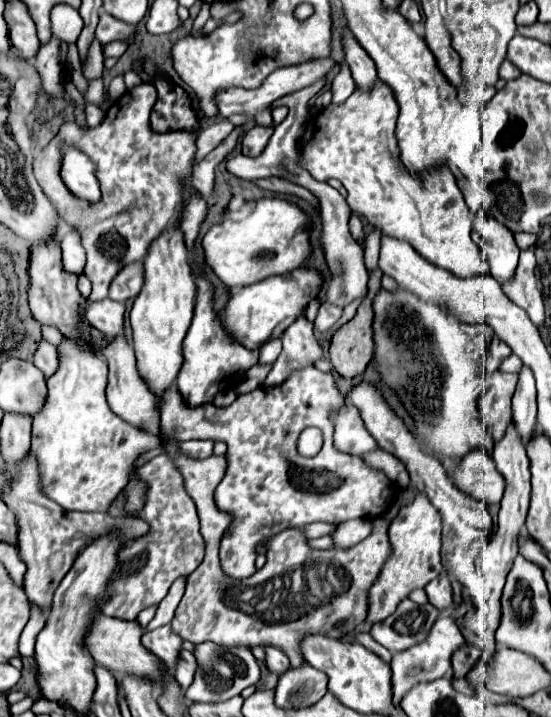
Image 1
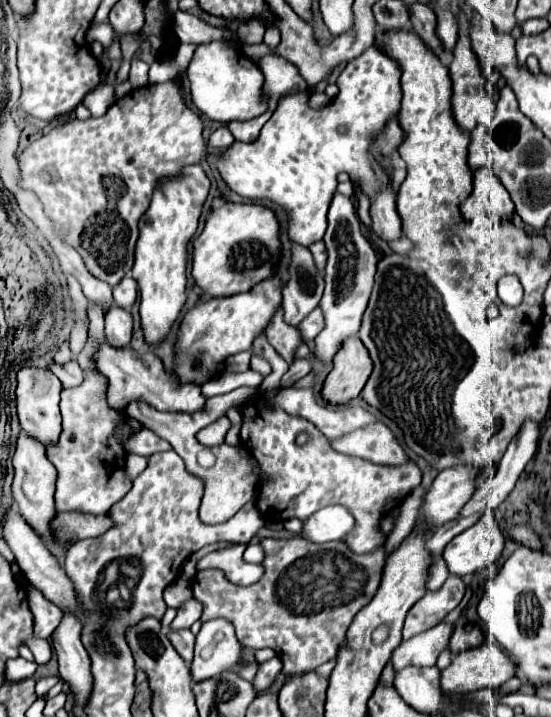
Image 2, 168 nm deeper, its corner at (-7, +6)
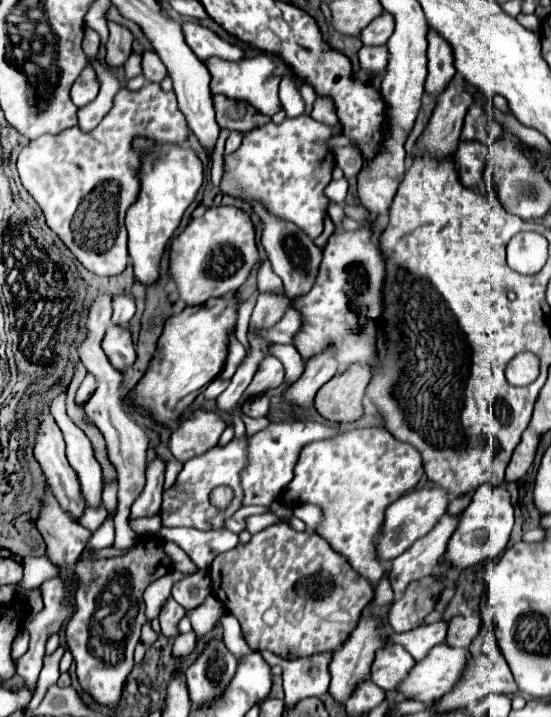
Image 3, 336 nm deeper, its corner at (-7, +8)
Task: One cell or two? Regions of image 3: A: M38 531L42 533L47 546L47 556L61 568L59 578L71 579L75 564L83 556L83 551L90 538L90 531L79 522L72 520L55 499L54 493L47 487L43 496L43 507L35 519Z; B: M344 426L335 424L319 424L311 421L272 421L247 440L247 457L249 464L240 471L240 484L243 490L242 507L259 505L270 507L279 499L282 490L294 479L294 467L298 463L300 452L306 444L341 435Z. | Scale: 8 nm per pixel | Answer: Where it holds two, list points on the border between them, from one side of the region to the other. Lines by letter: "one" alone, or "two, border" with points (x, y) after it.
A: one
B: one

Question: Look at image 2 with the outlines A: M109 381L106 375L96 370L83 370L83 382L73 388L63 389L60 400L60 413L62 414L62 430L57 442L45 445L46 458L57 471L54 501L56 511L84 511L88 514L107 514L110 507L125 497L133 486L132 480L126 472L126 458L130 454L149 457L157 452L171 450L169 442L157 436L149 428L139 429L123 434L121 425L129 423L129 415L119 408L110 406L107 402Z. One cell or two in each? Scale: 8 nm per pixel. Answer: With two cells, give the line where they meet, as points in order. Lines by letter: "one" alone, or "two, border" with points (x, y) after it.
A: one

